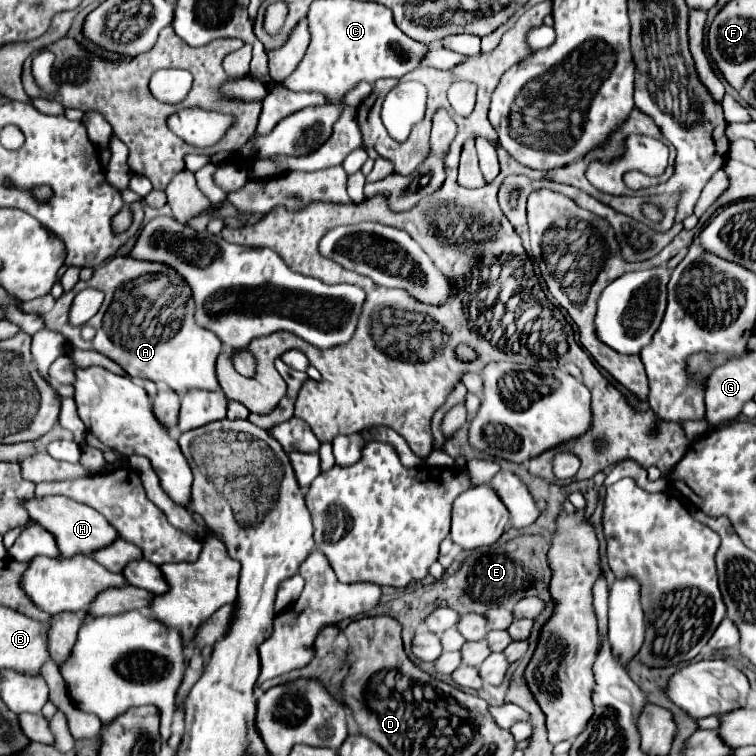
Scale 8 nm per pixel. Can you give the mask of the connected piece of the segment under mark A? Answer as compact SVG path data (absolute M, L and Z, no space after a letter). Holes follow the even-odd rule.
M114 256L106 264L98 266L94 274L96 272L98 282L78 282L70 292L64 292L60 298L46 294L30 302L18 302L18 306L26 313L40 312L40 316L46 320L46 330L62 334L72 348L96 350L108 356L110 360L118 362L132 378L146 378L156 384L162 382L180 396L190 390L220 390L214 364L222 350L222 342L212 332L200 328L194 322L194 302L190 288L172 268L158 262L142 262L128 256ZM140 266L144 266L144 276L140 276ZM84 288L96 288L104 292L104 302L100 310L88 320L88 324L96 328L96 336L90 342L82 340L80 328L68 324L70 302L74 300L74 294Z

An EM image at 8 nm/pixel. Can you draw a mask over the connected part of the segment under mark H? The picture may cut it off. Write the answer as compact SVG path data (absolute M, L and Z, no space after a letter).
M32 496L30 500L26 500L24 508L28 510L30 518L38 526L48 528L48 532L54 534L60 556L64 556L64 558L74 556L74 554L90 554L94 550L108 546L110 542L114 542L118 538L116 530L106 522L106 518L100 512L96 512L94 508L90 508L86 504L64 498L64 496Z

